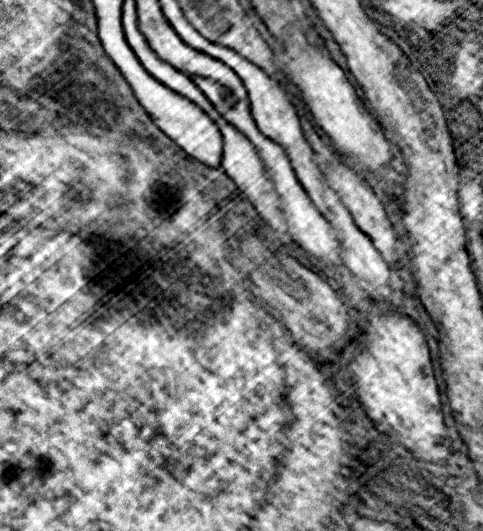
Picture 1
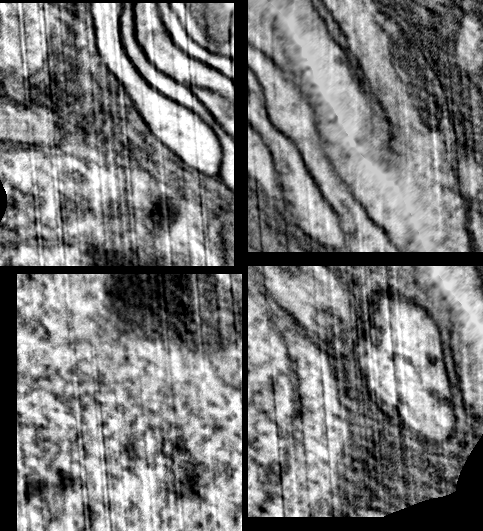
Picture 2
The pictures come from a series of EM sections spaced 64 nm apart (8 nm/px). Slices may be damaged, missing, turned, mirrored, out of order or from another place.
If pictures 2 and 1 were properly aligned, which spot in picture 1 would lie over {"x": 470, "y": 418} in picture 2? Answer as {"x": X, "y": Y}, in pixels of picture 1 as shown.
{"x": 458, "y": 426}

